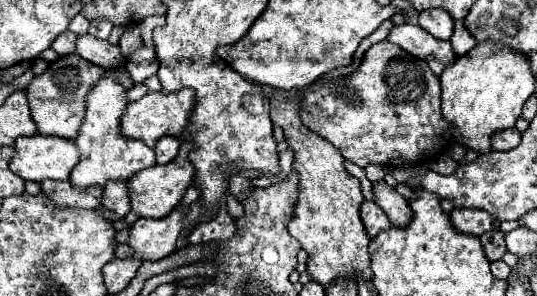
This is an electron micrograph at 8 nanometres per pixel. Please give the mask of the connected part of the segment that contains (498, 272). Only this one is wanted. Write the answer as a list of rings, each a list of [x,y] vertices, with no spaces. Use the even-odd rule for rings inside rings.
[[[497,260],[497,262],[491,262],[491,272],[495,278],[499,280],[507,280],[509,274],[511,274],[511,268],[503,262],[503,260]]]

